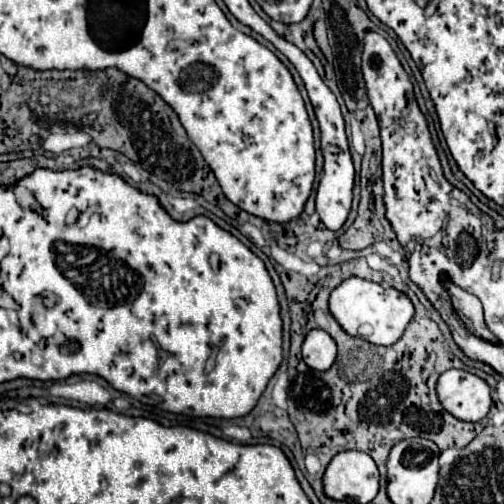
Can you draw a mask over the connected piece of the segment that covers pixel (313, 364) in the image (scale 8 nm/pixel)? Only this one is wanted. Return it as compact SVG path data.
M311 330L303 342L303 360L313 370L329 370L337 358L337 344L325 330Z

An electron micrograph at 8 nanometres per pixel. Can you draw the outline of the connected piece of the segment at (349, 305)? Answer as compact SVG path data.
M349 278L341 282L329 298L329 310L335 316L335 320L343 326L343 330L351 336L359 336L367 342L379 344L379 346L391 346L395 344L401 334L405 332L407 324L413 318L413 302L395 288L385 288L377 282L369 282L363 278Z

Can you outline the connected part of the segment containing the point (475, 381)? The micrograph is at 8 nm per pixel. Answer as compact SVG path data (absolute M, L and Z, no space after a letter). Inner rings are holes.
M447 370L437 382L439 402L463 422L479 422L487 416L493 400L491 386L467 370Z

